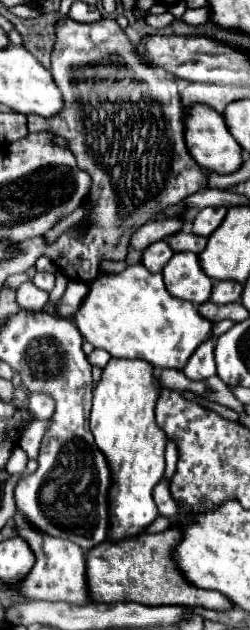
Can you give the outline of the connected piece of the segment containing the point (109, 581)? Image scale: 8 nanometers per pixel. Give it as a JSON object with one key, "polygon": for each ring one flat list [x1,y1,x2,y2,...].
{"polygon":[[168,528,160,534,142,532,142,536,134,536,130,540,122,540,122,544,110,544,108,540,98,548,86,552,86,576,90,584,92,600,96,602,138,602,146,606,184,606,194,608,202,606,208,610,230,610,234,604,222,596,220,592,210,592,196,588,190,584,184,574,174,564,174,548,182,540,180,528]]}

